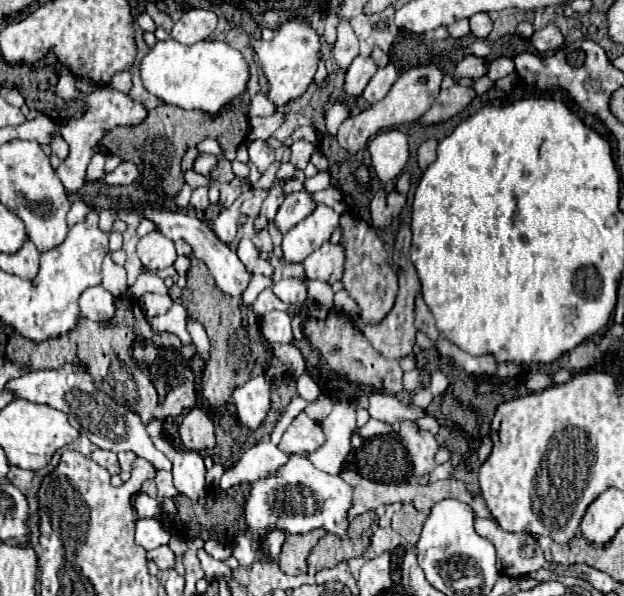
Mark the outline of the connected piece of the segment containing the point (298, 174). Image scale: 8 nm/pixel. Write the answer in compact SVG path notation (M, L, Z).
M289 161L287 163L281 163L279 165L279 169L277 169L277 173L275 173L275 181L273 181L273 185L277 185L279 181L285 181L285 179L289 179L289 177L295 177L295 179L305 179L305 175L303 175L303 171L301 169L295 169L295 165L291 165Z

